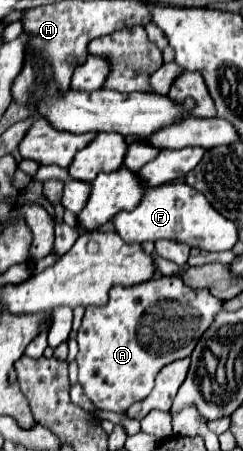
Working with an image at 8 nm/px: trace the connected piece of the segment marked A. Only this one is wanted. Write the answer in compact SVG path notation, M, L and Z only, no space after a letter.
M154 277L150 283L140 283L136 287L116 285L110 289L110 301L104 307L86 307L86 315L78 329L78 383L84 387L84 393L92 405L100 411L124 413L132 403L142 401L150 395L154 387L156 373L176 361L190 357L202 333L210 327L214 315L222 311L220 299L208 291L194 291L182 283L180 277Z

